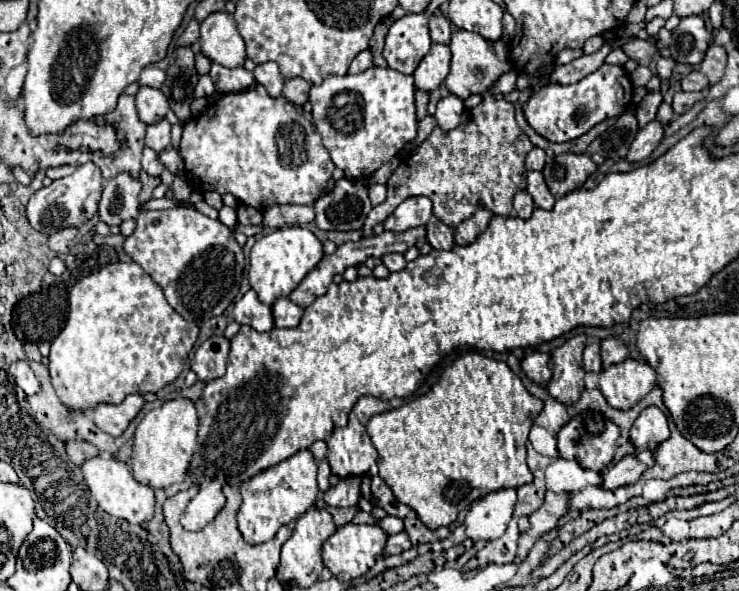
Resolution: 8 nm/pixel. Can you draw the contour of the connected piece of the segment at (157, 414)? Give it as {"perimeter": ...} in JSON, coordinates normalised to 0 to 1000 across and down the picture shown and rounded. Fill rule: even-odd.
{"perimeter":[[[256,673],[226,677],[221,687],[196,701],[180,741],[177,799],[183,812],[204,826],[226,826],[229,819],[248,816],[267,758],[267,717],[267,690]]]}

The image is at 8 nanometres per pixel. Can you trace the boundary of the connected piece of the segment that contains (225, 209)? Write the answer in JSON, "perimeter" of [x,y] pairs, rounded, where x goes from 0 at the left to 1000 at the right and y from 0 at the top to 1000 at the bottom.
{"perimeter":[[[303,347],[299,355],[295,357],[295,371],[313,387],[321,379],[319,354]]]}

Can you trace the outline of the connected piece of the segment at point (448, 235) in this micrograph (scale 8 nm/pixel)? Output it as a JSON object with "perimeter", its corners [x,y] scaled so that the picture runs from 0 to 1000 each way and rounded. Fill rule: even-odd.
{"perimeter":[[[586,369],[578,379],[578,409],[589,423],[610,423],[610,416],[613,416],[613,386],[608,386],[597,372]]]}

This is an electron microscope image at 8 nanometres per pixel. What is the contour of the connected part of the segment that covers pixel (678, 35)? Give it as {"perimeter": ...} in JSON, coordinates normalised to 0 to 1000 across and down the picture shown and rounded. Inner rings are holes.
{"perimeter":[[[927,27],[911,51],[905,88],[913,105],[943,112],[951,102],[959,71],[962,58],[957,54],[951,27]]]}

